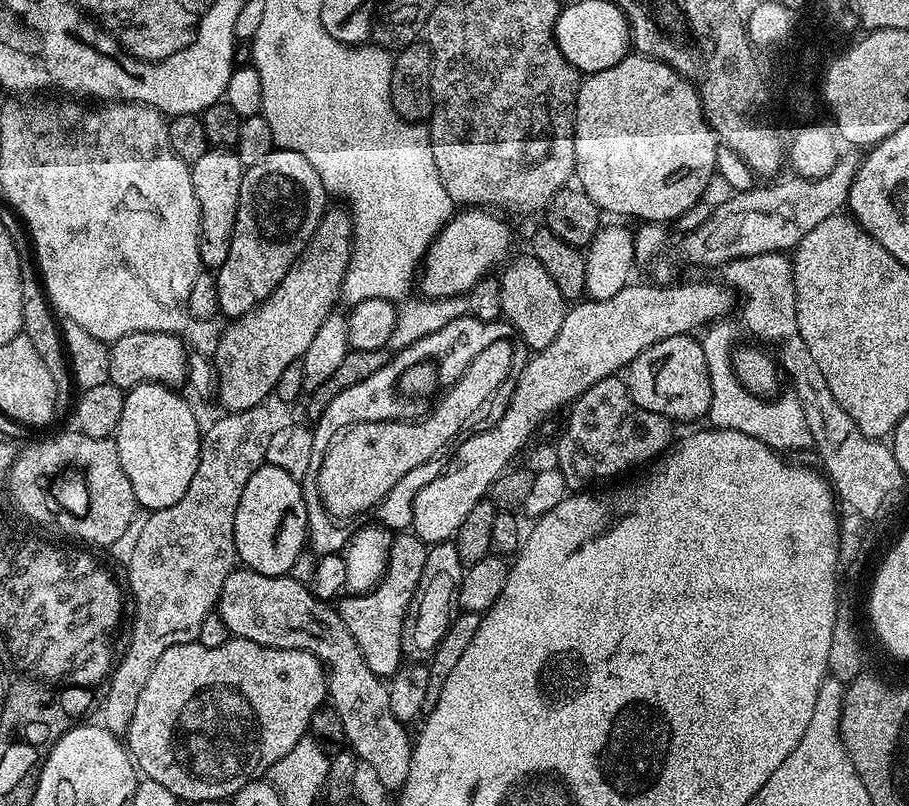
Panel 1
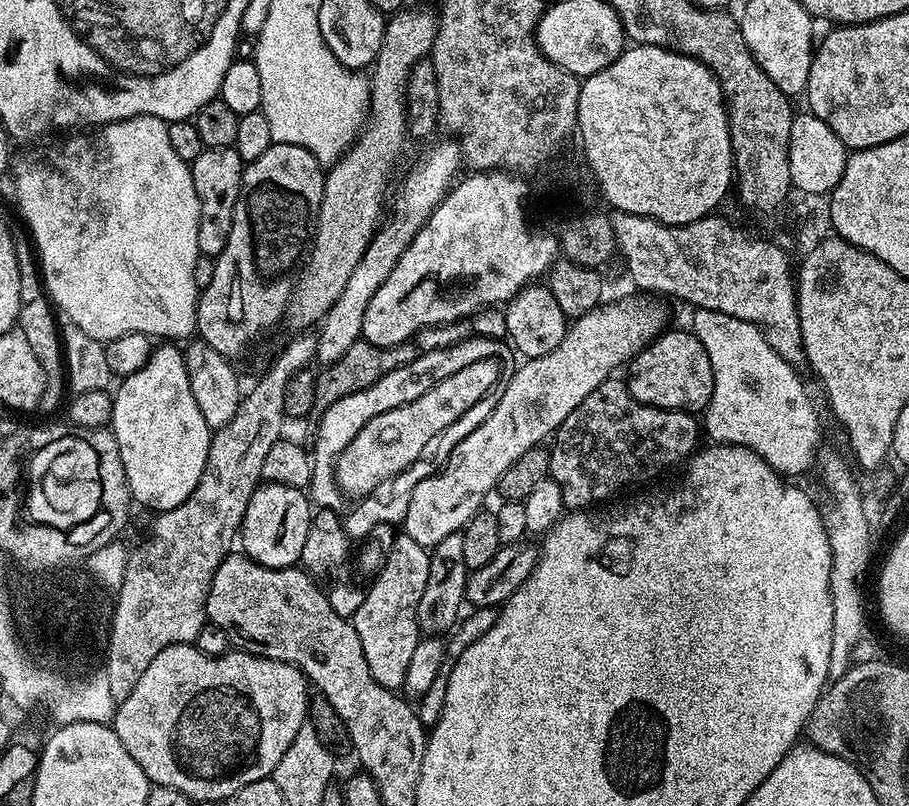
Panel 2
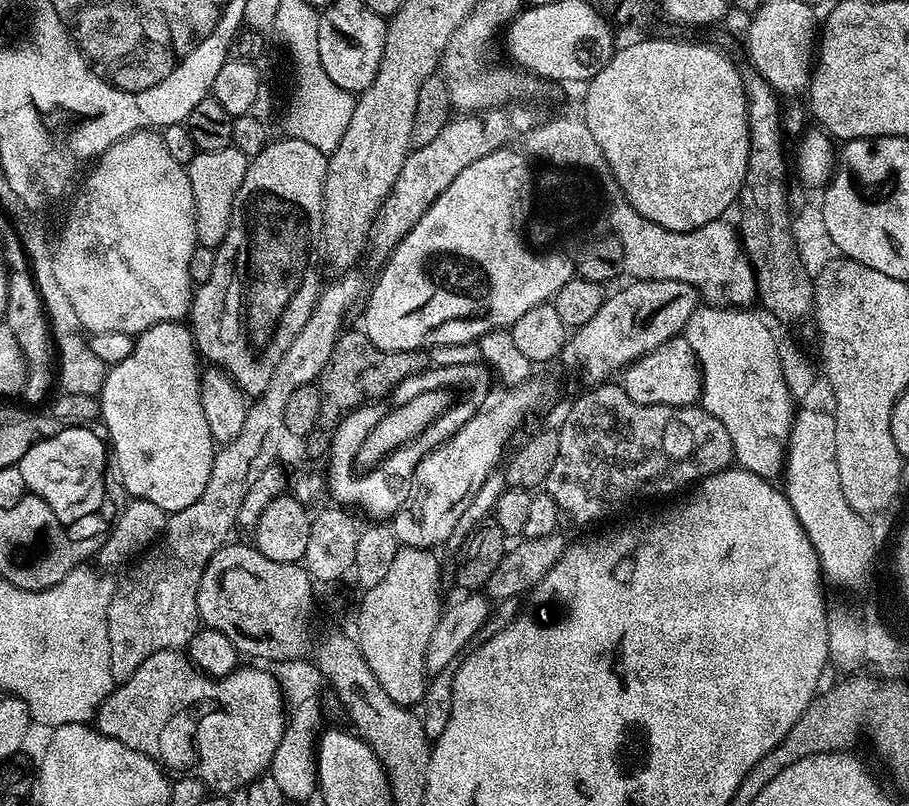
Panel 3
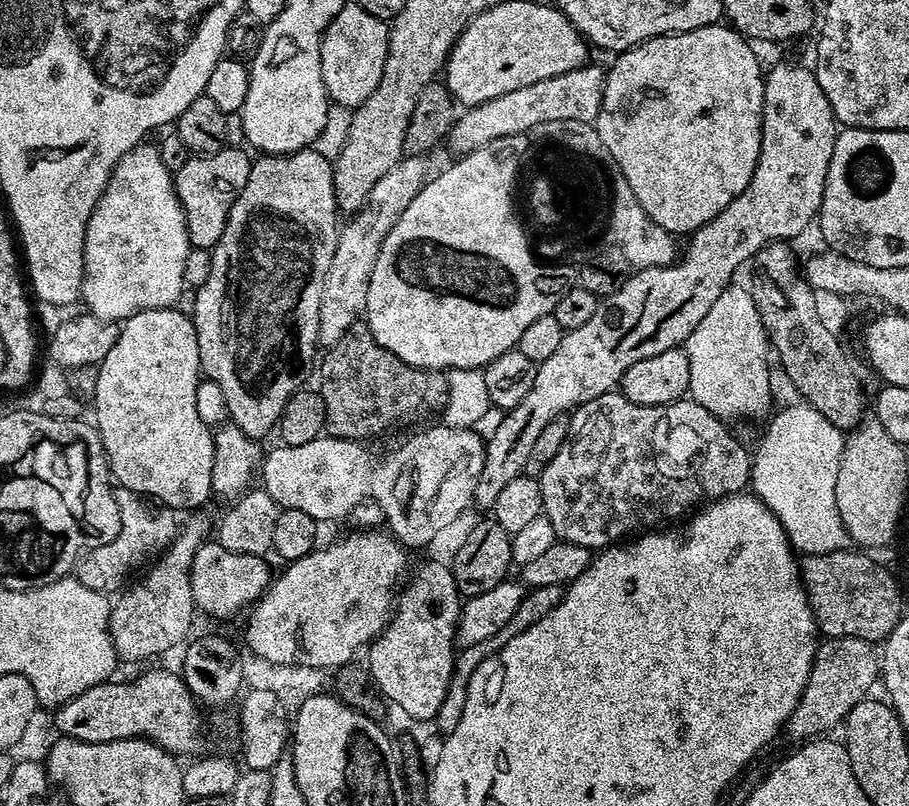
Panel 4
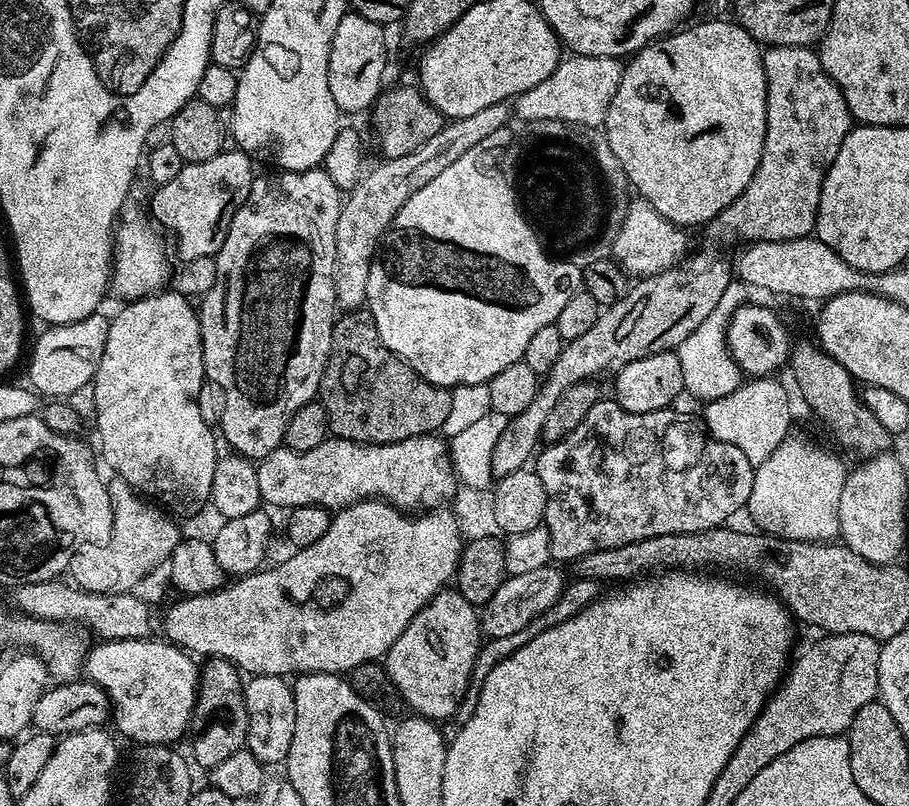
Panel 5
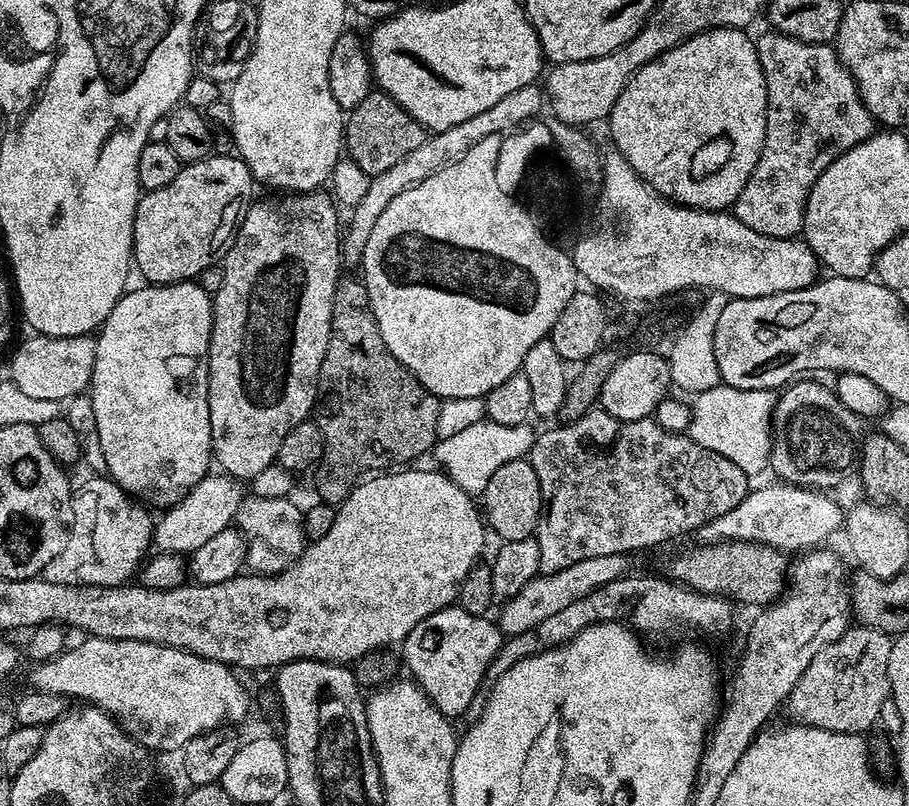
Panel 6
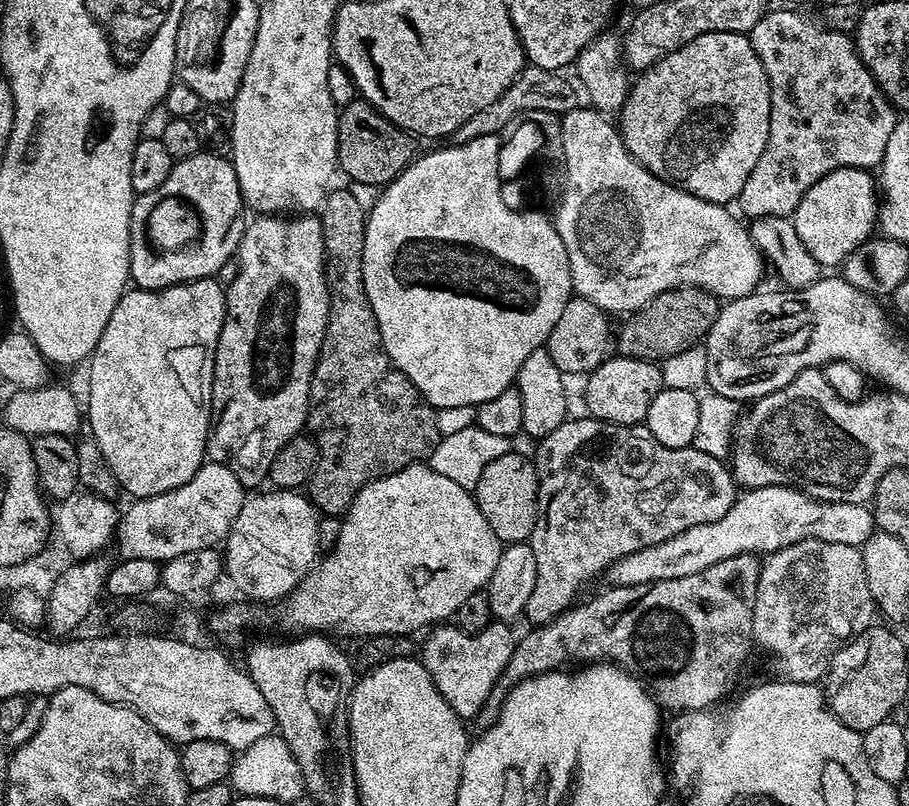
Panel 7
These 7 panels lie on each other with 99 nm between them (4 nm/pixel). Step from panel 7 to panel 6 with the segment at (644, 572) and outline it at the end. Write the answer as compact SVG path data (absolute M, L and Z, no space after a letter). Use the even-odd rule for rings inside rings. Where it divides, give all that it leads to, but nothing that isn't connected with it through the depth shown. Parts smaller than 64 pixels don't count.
M775 483L765 488L753 487L742 498L742 502L734 506L734 510L726 510L726 514L703 524L698 533L699 539L706 544L717 544L720 540L741 540L774 546L786 554L800 554L823 545L835 532L843 529L845 509L840 509L828 497L831 495L794 484ZM622 552L602 554L602 558L586 558L582 562L574 562L574 566L566 566L566 570L558 570L552 576L535 576L526 586L522 586L522 590L518 590L518 594L499 605L498 623L501 633L510 637L526 634L526 630L534 630L538 622L546 622L546 618L566 610L566 606L578 602L578 598L586 598L590 590L598 590L598 586L606 586L606 582L614 582L629 575L628 560L629 557Z

